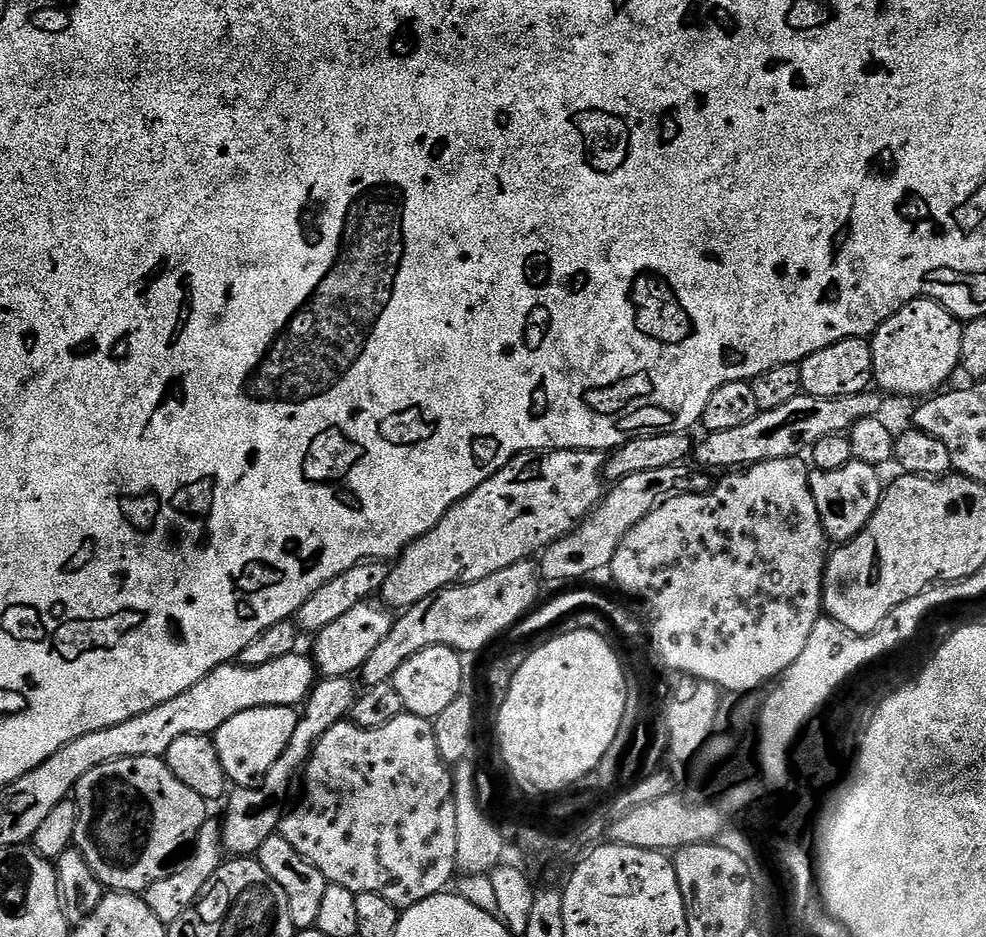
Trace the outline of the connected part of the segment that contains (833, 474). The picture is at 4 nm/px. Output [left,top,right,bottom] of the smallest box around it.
[808,460,886,545]

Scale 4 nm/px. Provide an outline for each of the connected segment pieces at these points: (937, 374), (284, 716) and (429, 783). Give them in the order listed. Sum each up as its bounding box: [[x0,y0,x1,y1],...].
[[870,300,963,398],[212,706,299,787],[278,714,458,909]]

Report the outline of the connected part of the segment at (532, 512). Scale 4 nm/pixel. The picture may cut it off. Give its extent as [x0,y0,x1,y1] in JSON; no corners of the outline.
[378,448,606,610]

